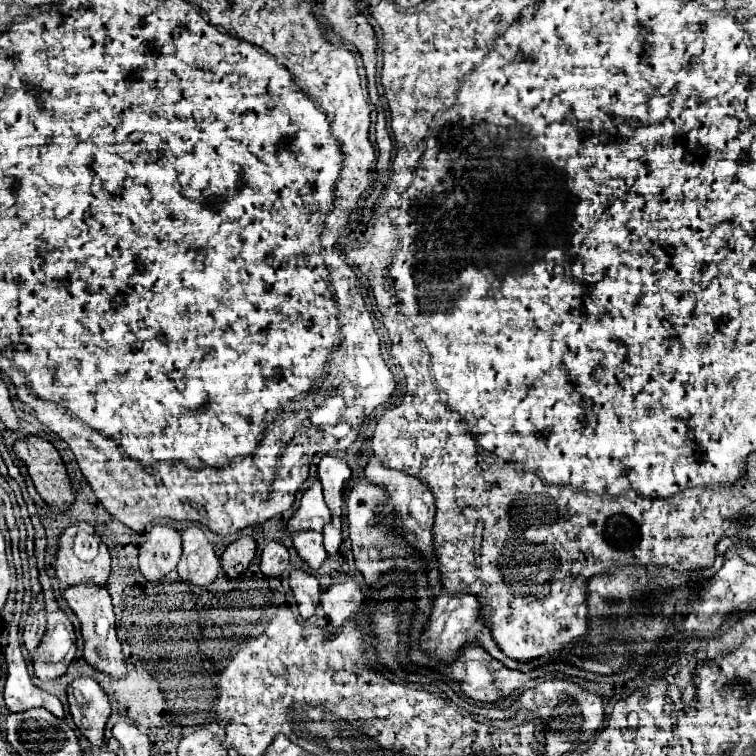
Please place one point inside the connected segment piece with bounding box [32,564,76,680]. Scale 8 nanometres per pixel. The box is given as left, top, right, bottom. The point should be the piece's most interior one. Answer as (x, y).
(57, 649)

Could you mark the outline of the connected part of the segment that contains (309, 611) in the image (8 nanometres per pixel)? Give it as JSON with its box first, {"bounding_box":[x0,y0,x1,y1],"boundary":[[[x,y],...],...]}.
{"bounding_box":[290,570,320,620],"boundary":[[[292,570],[290,572],[290,588],[294,592],[294,598],[298,602],[300,616],[308,620],[314,614],[316,604],[320,602],[320,582],[316,576],[304,572],[304,570]]]}

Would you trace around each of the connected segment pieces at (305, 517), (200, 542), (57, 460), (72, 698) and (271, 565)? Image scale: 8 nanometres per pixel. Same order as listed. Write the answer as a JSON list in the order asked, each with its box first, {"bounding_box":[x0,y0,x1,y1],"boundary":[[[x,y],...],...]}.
[{"bounding_box":[288,480,330,532],"boundary":[[[318,480],[302,494],[300,508],[294,512],[294,516],[288,520],[288,532],[298,530],[316,530],[322,532],[322,528],[330,522],[330,510],[324,504],[322,498],[322,486]]]},{"bounding_box":[178,526,220,586],"boundary":[[[188,526],[182,534],[182,558],[178,562],[178,574],[182,580],[196,586],[208,586],[220,574],[220,560],[214,546],[198,526]]]},{"bounding_box":[14,436,74,510],"boundary":[[[38,436],[20,438],[14,444],[14,452],[26,464],[28,474],[44,502],[56,510],[68,508],[74,502],[64,462],[48,440]]]},{"bounding_box":[68,678,111,746],"boundary":[[[76,678],[68,686],[70,714],[78,730],[94,746],[102,746],[104,726],[111,715],[110,702],[94,678]]]},{"bounding_box":[260,542,290,576],"boundary":[[[268,542],[262,550],[260,570],[264,576],[280,576],[290,566],[290,554],[282,542]]]}]

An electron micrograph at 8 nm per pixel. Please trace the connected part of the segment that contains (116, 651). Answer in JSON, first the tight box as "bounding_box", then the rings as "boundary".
{"bounding_box":[62,582,126,676],"boundary":[[[94,582],[74,584],[74,586],[64,588],[62,596],[80,620],[82,638],[84,638],[84,660],[100,672],[106,672],[106,674],[112,674],[112,676],[124,676],[126,674],[124,654],[122,654],[122,648],[120,648],[120,640],[116,636],[112,598],[110,598],[106,586],[100,586],[100,584],[96,586]]]}

